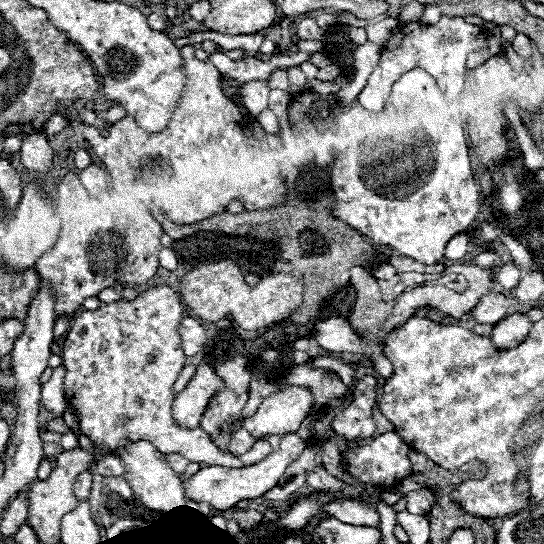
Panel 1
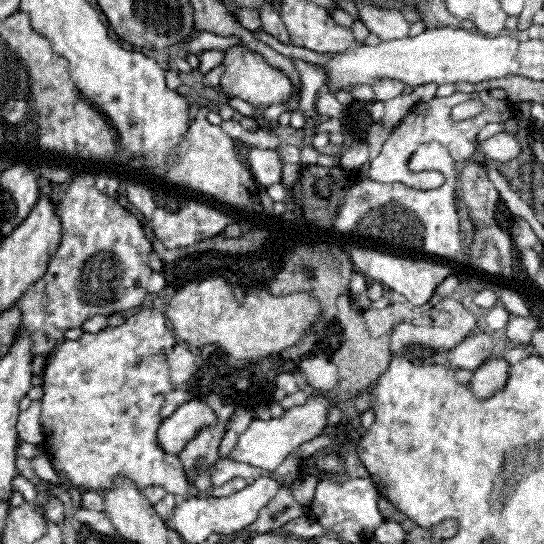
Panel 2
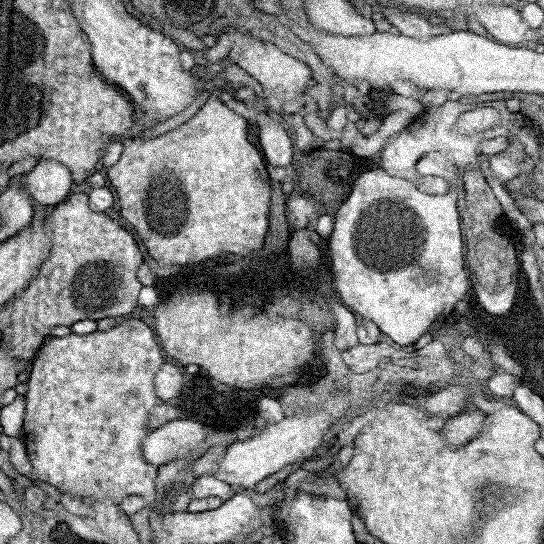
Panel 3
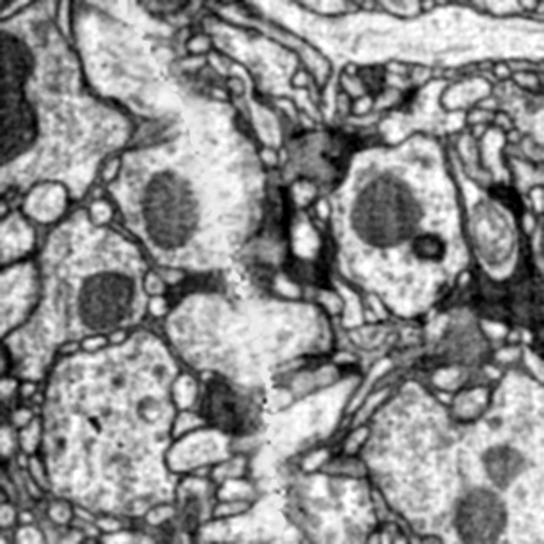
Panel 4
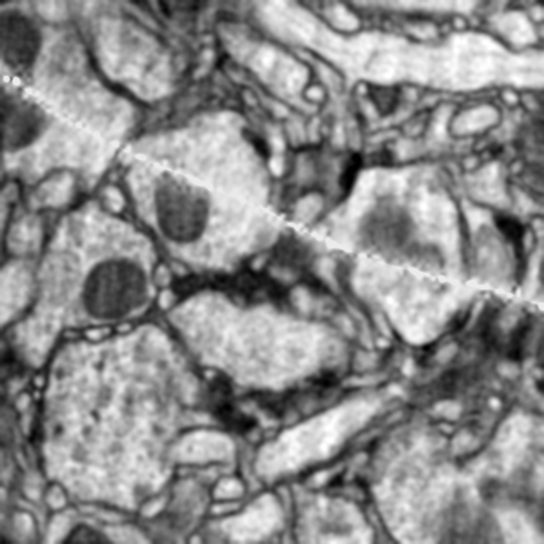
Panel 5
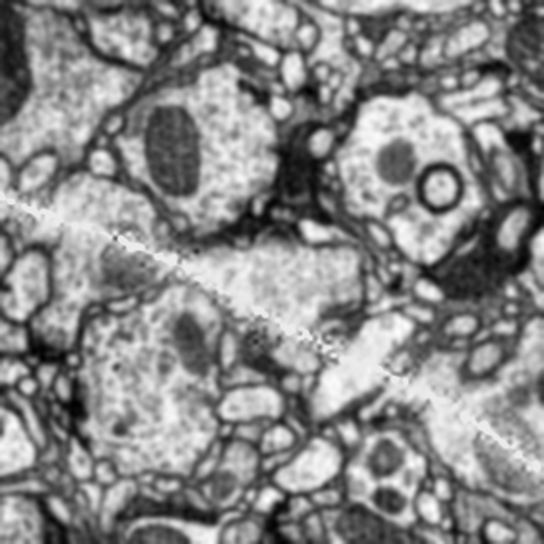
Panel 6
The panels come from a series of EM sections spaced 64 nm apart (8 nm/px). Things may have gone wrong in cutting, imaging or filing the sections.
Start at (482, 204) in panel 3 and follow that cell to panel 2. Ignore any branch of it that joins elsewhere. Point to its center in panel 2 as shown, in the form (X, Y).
(481, 198)

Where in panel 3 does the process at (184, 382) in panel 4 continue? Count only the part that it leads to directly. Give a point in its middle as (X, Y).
(169, 381)

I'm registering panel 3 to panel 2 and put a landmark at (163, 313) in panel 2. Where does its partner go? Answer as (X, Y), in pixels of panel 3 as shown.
(152, 327)

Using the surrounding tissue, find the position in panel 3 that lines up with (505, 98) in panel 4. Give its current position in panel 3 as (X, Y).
(515, 131)

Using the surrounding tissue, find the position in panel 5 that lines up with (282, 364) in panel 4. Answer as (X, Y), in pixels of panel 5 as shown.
(293, 382)

